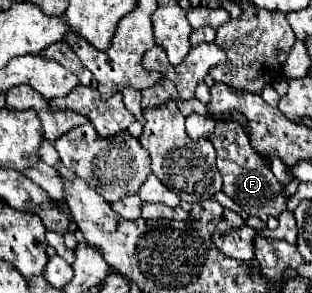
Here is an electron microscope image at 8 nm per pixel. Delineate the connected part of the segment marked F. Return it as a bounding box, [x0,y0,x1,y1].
[209,121,287,223]

